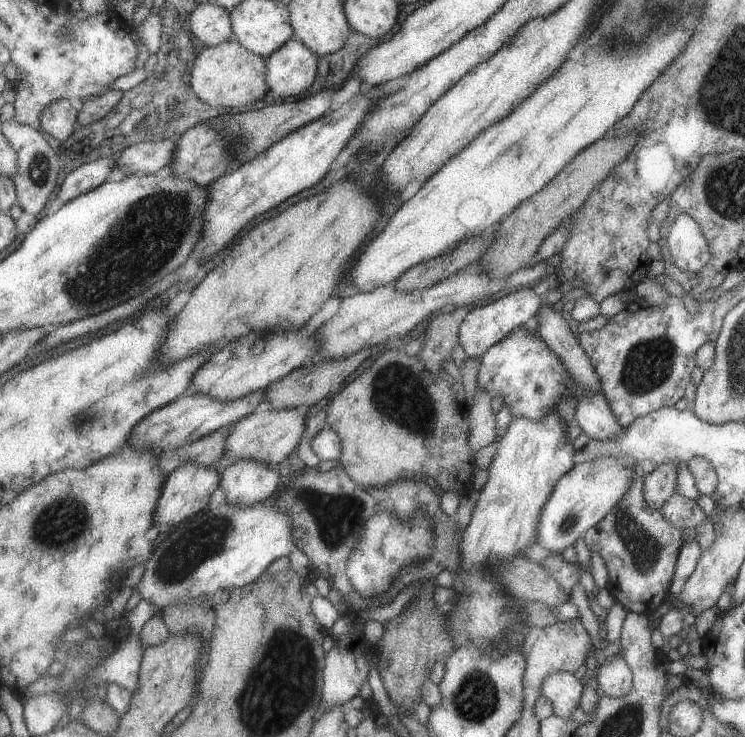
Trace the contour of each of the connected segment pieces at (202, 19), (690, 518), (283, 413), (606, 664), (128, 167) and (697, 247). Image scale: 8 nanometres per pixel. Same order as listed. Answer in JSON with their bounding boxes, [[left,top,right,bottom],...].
[[191,2,235,47],[659,493,706,529],[211,408,307,473],[595,653,632,697],[115,135,179,176],[666,214,712,272]]

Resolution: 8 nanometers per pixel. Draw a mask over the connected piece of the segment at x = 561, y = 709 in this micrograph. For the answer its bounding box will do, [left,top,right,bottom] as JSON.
[540,672,583,720]

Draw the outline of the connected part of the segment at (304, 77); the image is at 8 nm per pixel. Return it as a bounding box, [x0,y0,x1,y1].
[266,40,319,98]

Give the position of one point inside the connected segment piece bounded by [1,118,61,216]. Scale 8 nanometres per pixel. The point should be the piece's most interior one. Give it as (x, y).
(38, 167)

